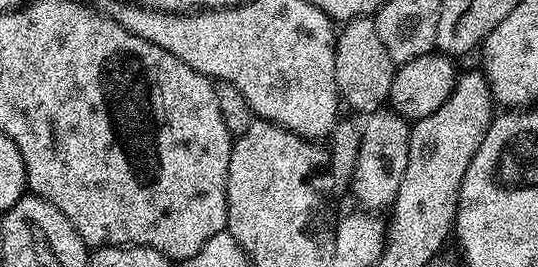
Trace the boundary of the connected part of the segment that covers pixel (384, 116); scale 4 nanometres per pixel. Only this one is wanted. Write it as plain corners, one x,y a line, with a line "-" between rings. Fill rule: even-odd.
380,109
372,111
366,116
367,119
361,123
359,132
359,152
357,161
351,177
350,194
355,194
355,199
360,208
370,209
372,212
379,213
390,208
397,197
397,189
401,185
401,177
405,177
405,165
409,165
409,141
411,140
412,124
406,119
402,119
397,112
390,109

